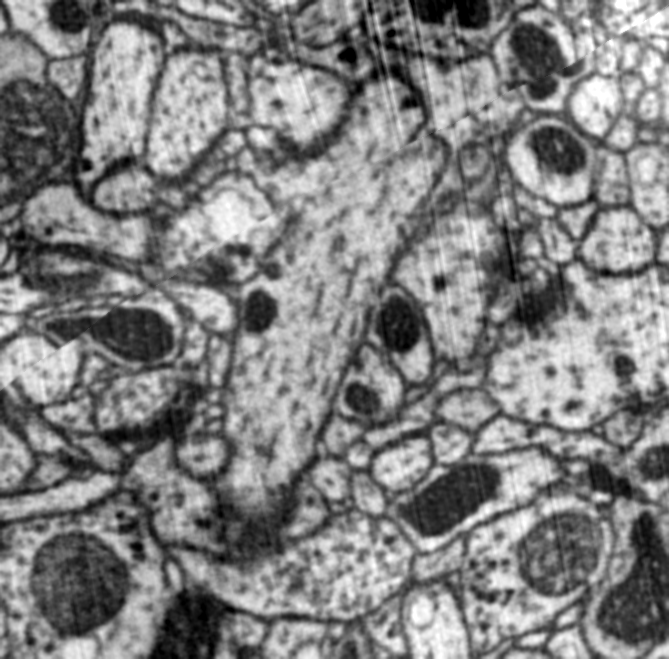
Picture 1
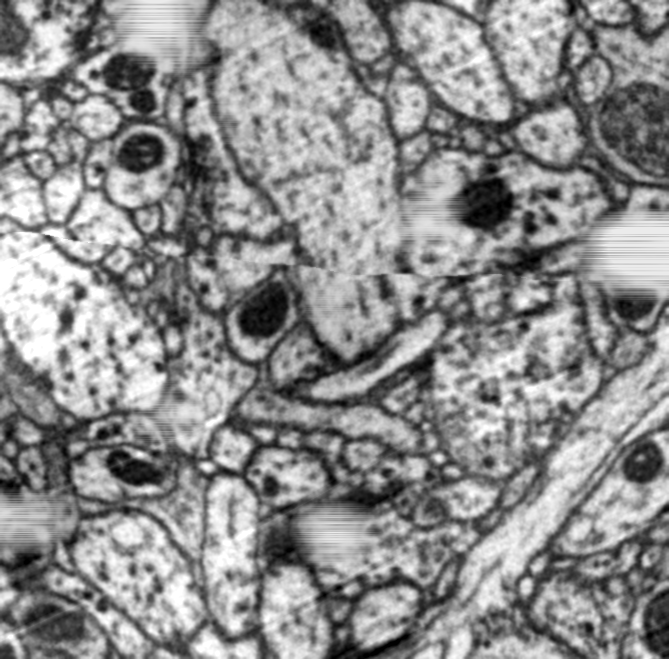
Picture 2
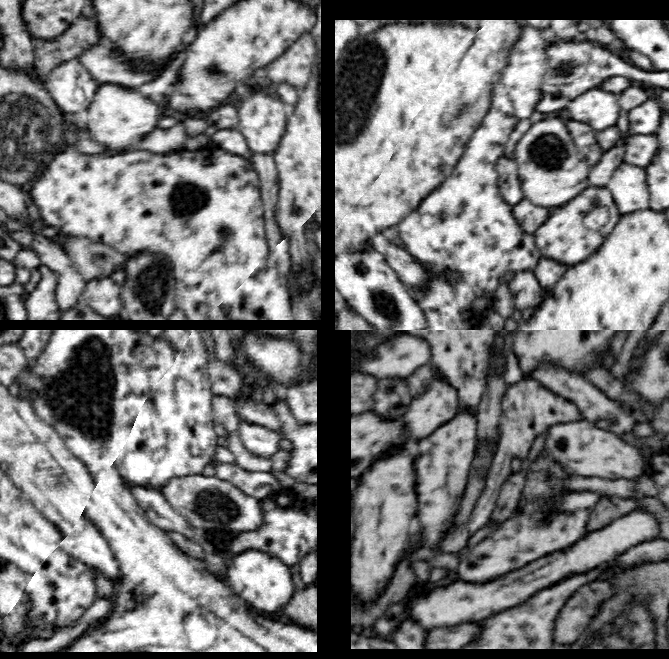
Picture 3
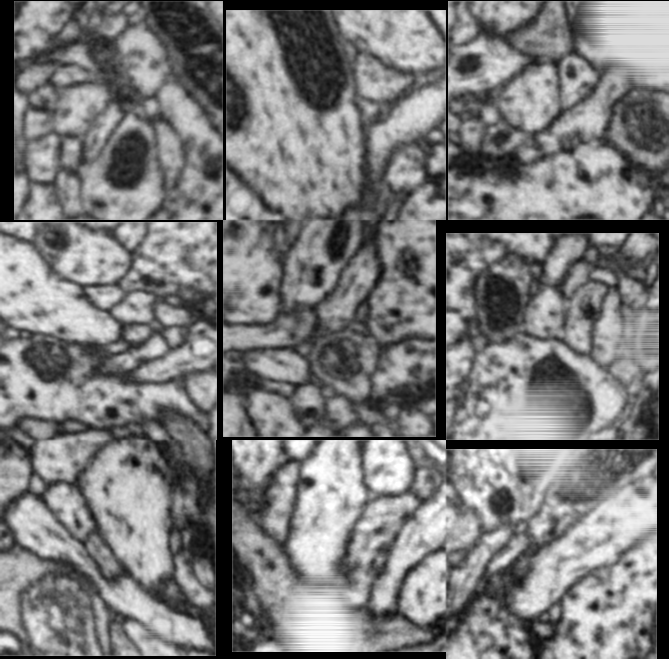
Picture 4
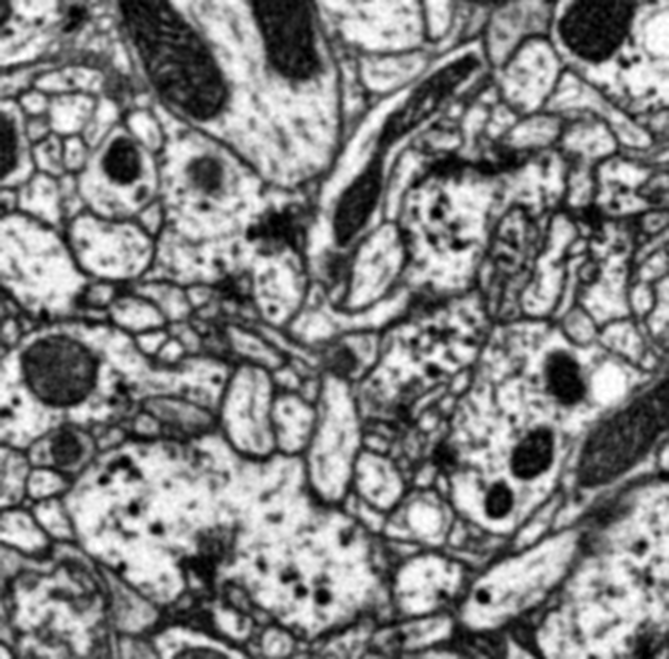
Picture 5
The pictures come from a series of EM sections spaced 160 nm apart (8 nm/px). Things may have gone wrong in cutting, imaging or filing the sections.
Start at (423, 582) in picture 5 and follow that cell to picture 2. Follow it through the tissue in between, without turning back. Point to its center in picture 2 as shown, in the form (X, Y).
(382, 616)

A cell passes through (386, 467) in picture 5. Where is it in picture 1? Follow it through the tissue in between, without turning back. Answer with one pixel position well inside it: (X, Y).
(402, 465)

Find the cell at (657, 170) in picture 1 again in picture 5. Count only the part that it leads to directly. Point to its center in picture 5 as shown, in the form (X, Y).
(40, 198)

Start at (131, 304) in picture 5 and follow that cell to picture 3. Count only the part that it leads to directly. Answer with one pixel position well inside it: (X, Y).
(525, 290)

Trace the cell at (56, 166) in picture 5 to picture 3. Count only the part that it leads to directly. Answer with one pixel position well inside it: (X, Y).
(642, 148)

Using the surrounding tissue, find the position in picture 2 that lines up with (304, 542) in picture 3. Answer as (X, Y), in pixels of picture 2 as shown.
(341, 565)

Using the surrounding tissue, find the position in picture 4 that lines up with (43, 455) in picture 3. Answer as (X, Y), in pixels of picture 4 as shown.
(589, 461)

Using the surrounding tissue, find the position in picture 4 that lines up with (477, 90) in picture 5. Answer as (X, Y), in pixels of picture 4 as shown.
(481, 93)

